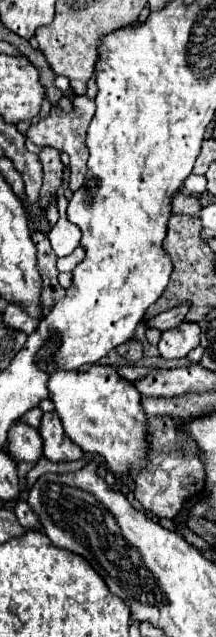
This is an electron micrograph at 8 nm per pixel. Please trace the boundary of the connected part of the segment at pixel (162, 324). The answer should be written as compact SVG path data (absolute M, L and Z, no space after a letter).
M186 302L186 304L182 304L182 306L176 306L176 308L170 308L170 310L158 314L156 318L152 318L152 320L146 322L146 324L148 324L148 326L154 326L154 328L158 328L158 330L164 332L164 330L168 330L168 328L172 328L172 326L178 326L178 324L186 318L188 310L190 310L190 302Z

